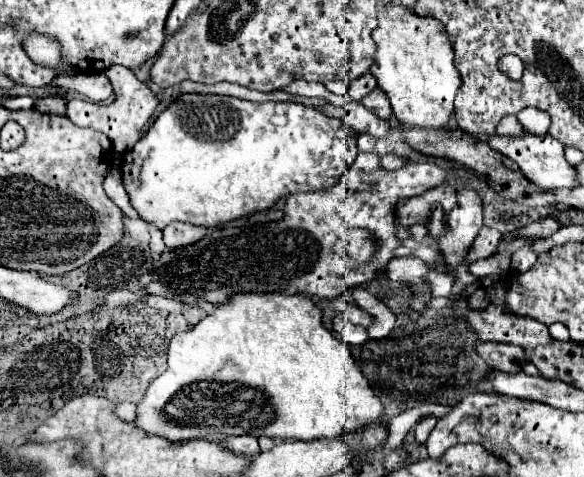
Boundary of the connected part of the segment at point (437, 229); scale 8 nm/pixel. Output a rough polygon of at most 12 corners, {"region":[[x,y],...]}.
{"region":[[432,209],[430,229],[432,237],[440,237],[446,231],[442,225],[442,209]]}

